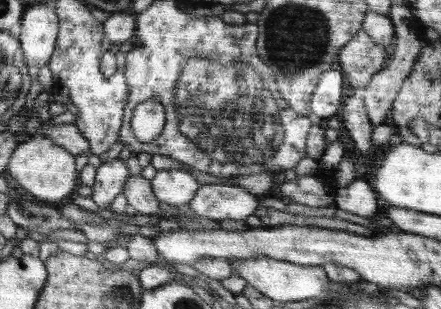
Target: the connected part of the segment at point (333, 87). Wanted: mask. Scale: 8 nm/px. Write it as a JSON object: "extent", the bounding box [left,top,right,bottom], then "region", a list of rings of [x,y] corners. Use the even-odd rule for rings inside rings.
{"extent":[312,70,344,121],"region":[[[338,70],[327,71],[313,93],[312,111],[324,121],[336,114],[342,105],[344,76]]]}

